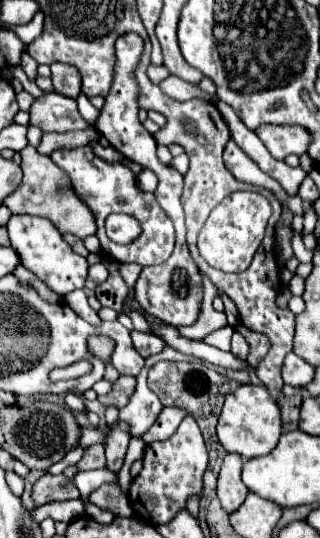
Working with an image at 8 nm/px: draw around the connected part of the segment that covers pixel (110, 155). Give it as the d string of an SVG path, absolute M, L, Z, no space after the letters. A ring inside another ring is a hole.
M90 141L88 145L90 145L92 151L94 151L100 159L104 159L104 161L120 161L120 159L122 159L122 155L120 155L116 149L104 149L102 145L98 145L98 141Z

